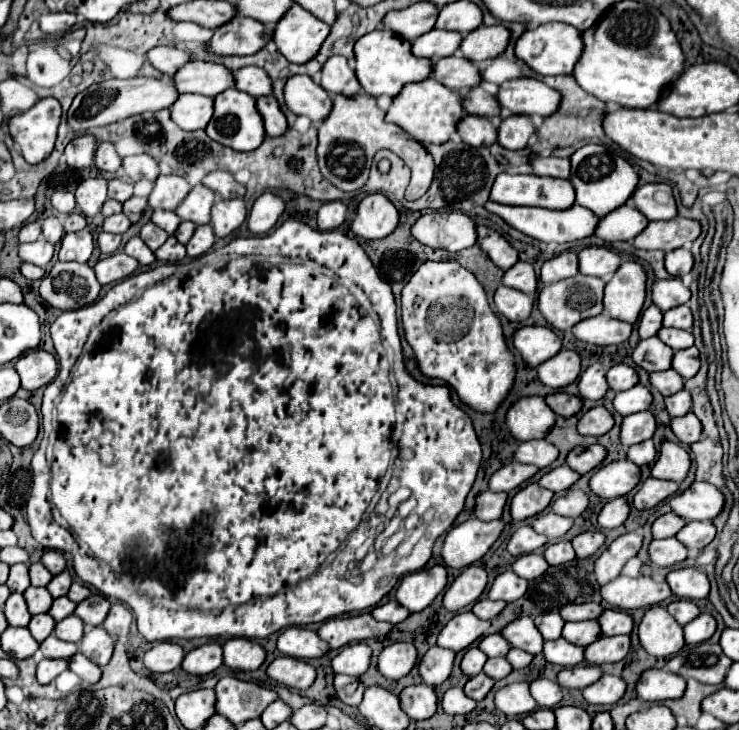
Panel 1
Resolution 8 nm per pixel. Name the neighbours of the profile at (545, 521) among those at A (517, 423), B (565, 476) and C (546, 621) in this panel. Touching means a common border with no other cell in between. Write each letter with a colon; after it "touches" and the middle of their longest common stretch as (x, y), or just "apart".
A: apart
B: apart
C: apart

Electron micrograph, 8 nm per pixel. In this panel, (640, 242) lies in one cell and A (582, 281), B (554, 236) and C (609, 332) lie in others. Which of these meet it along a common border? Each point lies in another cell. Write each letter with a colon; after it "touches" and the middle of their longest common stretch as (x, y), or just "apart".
A: apart
B: apart
C: apart

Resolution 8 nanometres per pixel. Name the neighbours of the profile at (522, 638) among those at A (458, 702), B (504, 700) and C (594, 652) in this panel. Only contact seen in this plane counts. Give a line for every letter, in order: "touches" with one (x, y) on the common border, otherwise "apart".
A: apart
B: apart
C: apart

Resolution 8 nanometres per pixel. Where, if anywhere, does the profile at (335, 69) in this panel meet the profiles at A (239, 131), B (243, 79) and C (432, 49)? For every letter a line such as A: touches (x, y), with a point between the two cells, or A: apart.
A: apart
B: apart
C: apart

